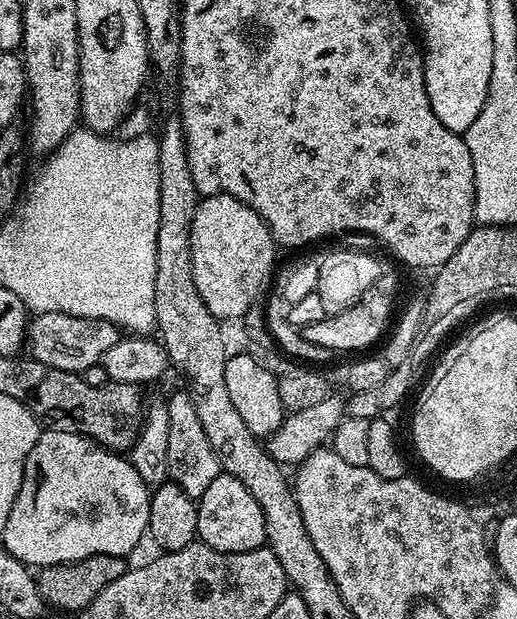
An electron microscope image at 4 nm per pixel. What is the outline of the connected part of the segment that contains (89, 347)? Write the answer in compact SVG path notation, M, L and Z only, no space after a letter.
M38 312L30 319L27 352L30 357L55 370L81 373L101 362L103 354L123 339L122 329L111 322L79 318L62 312Z

